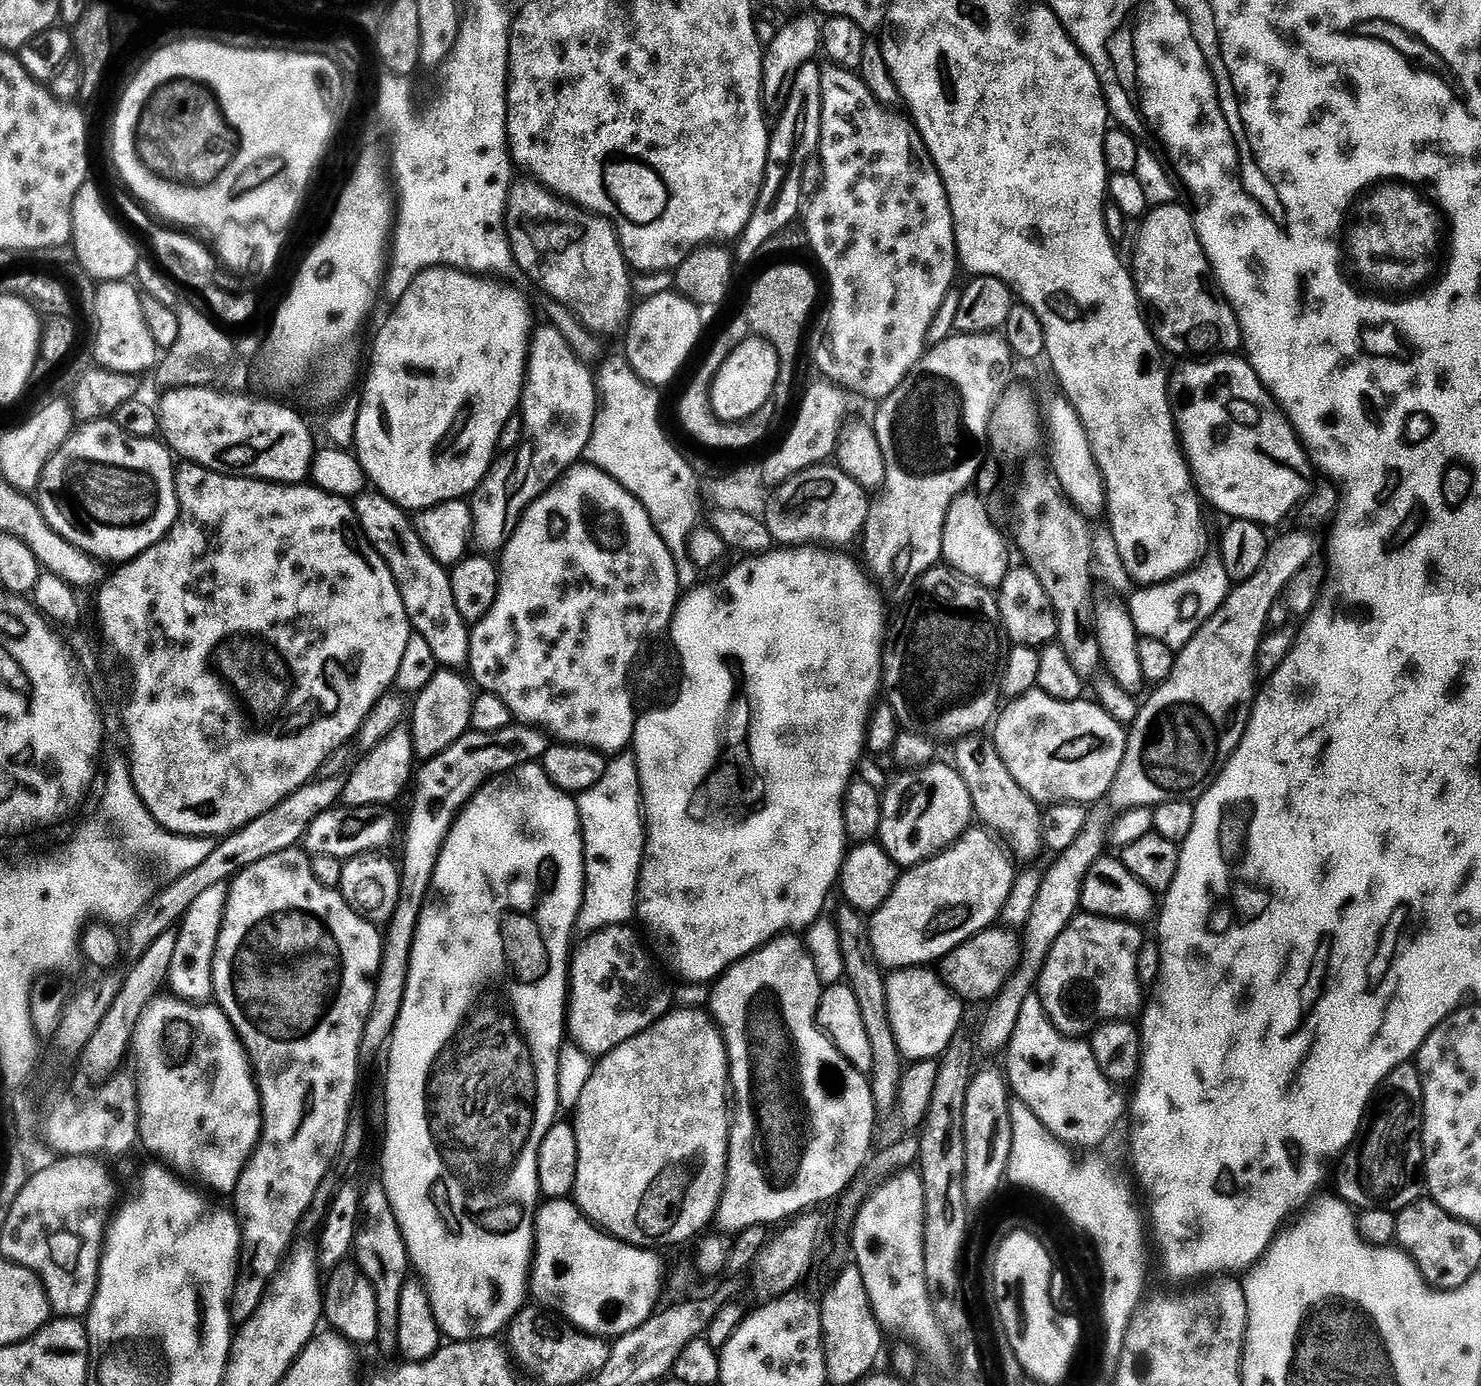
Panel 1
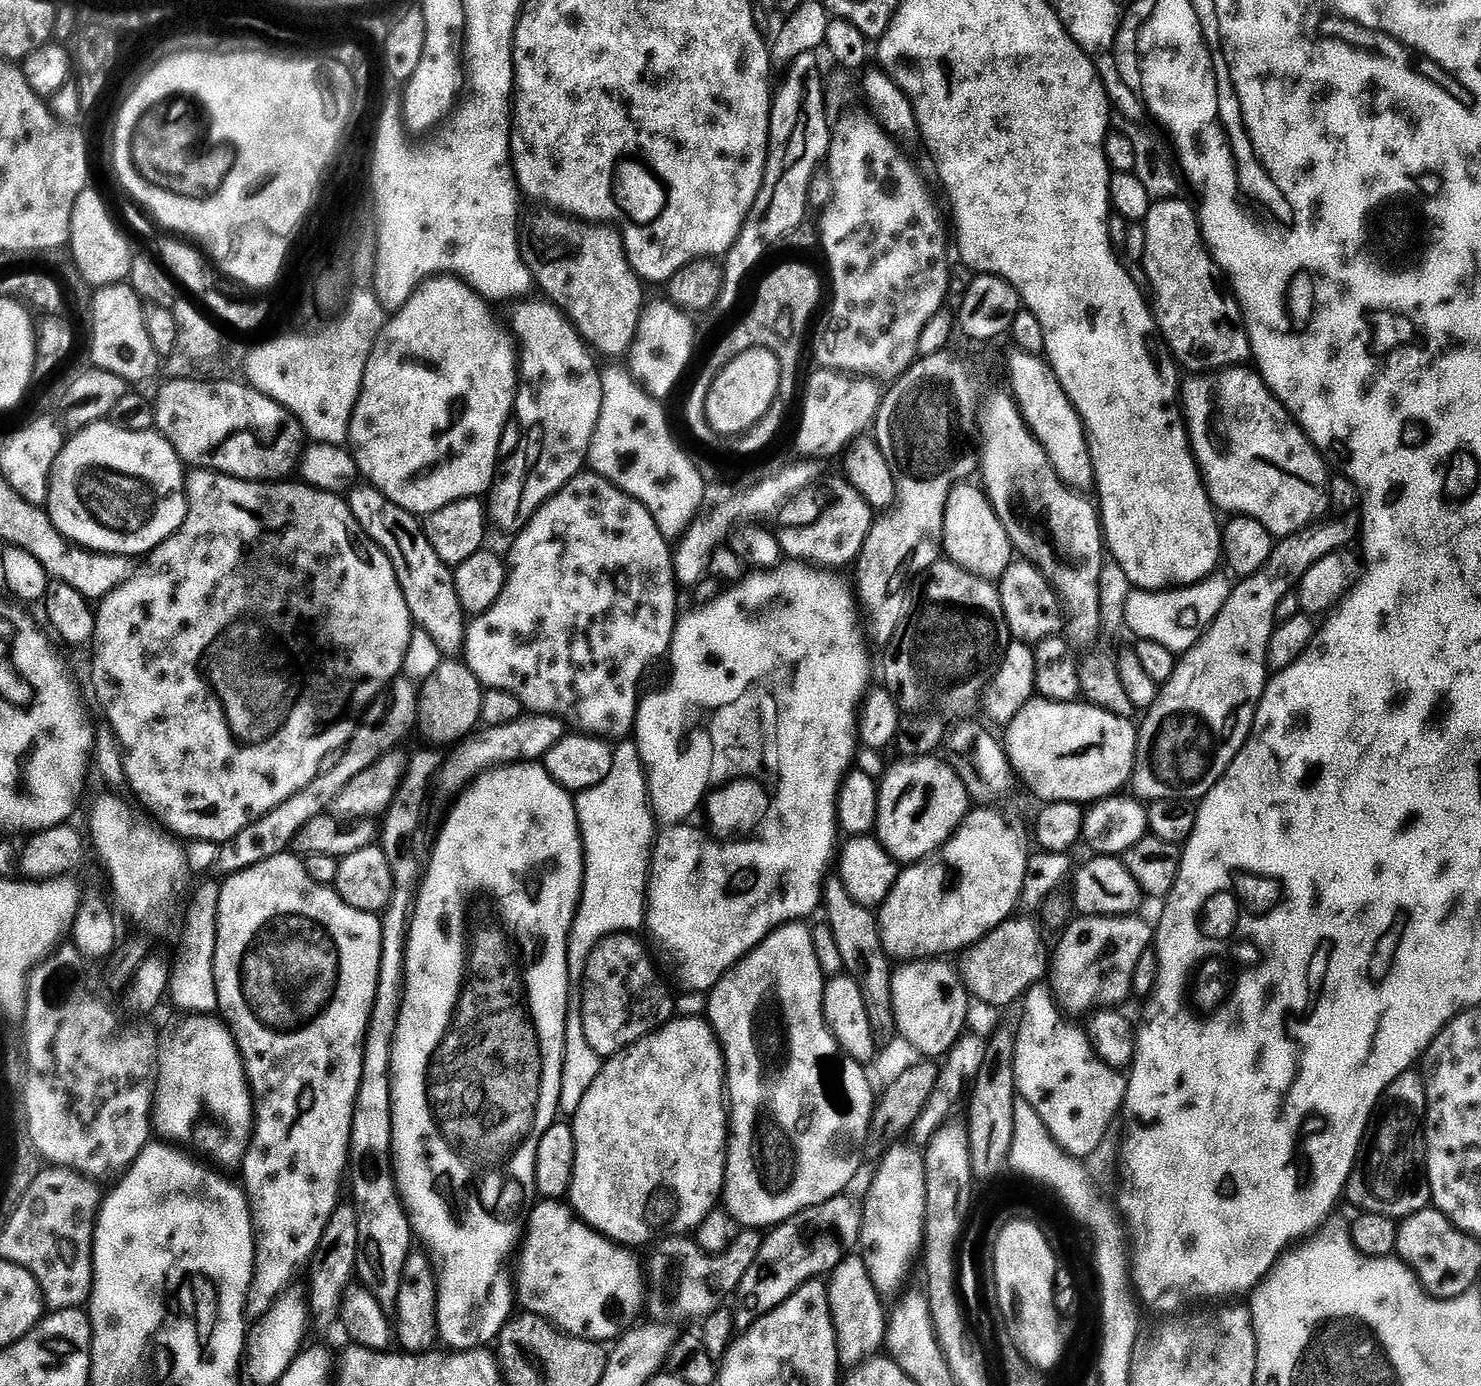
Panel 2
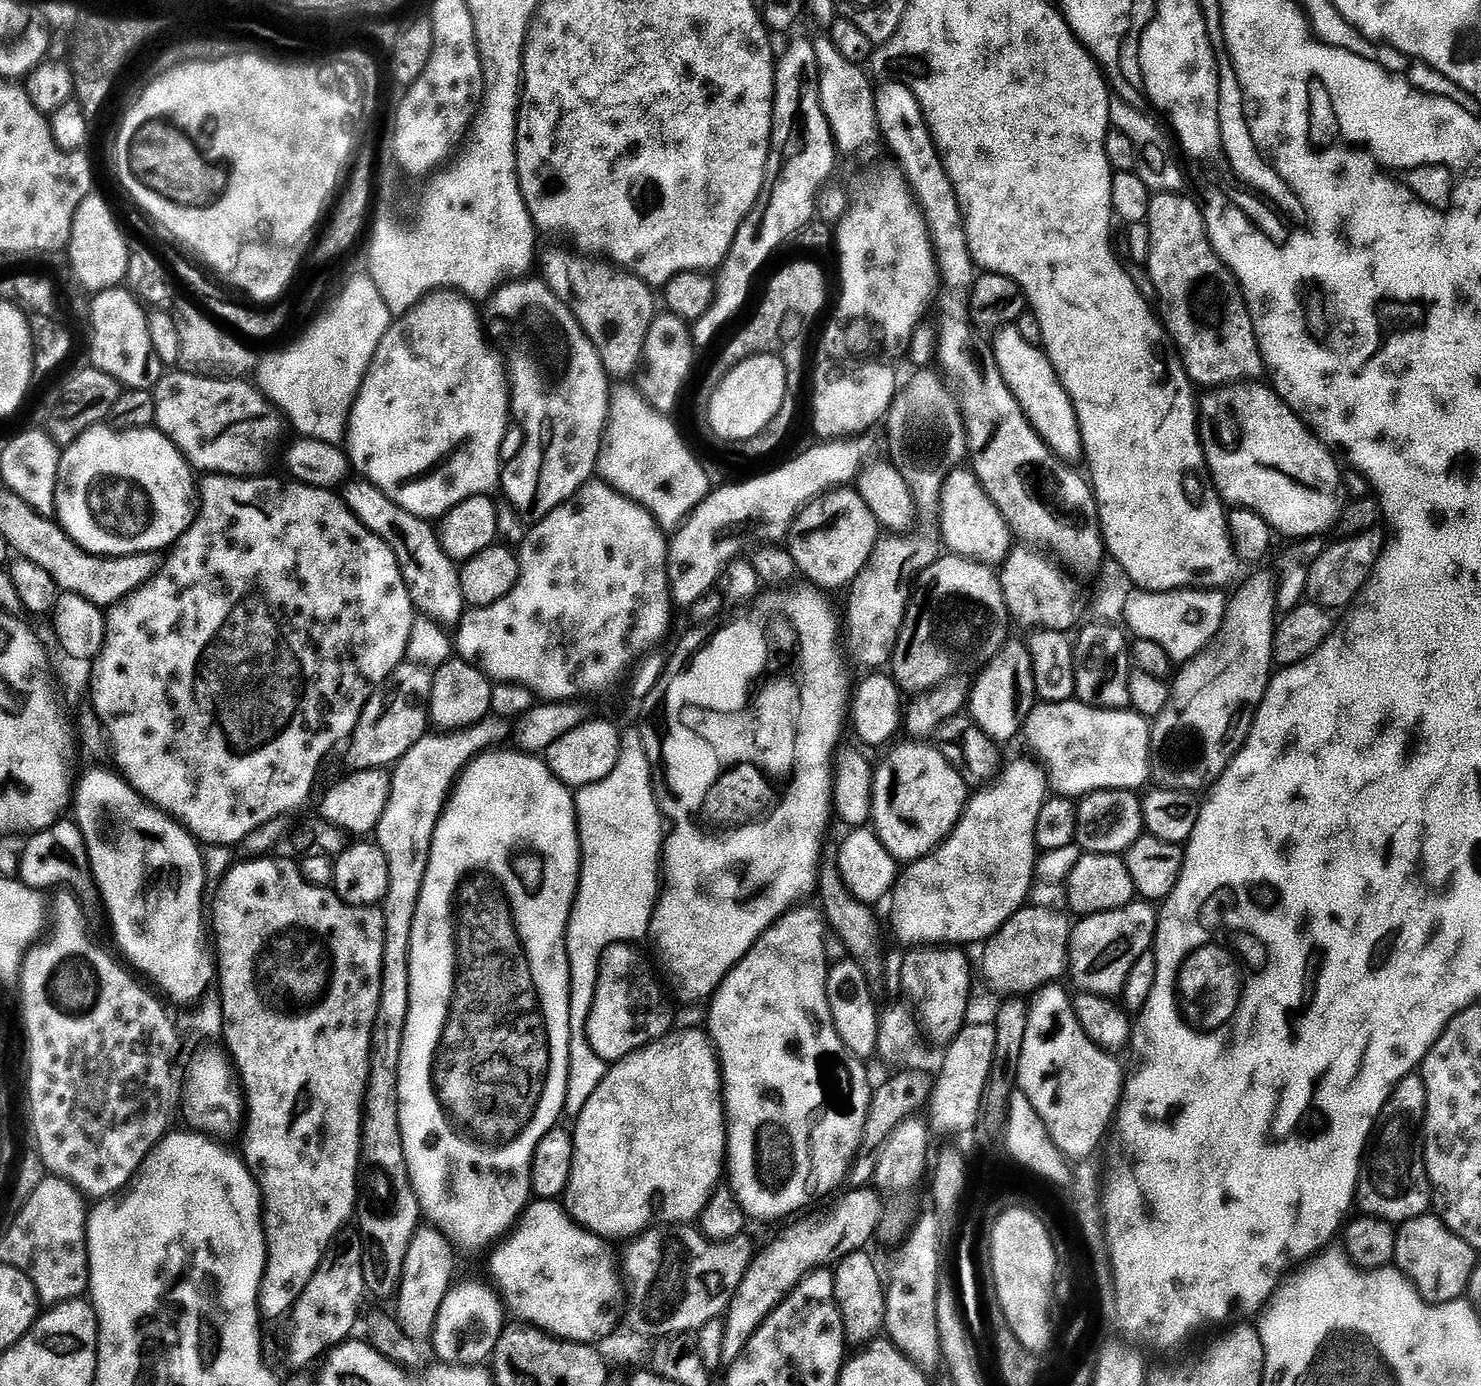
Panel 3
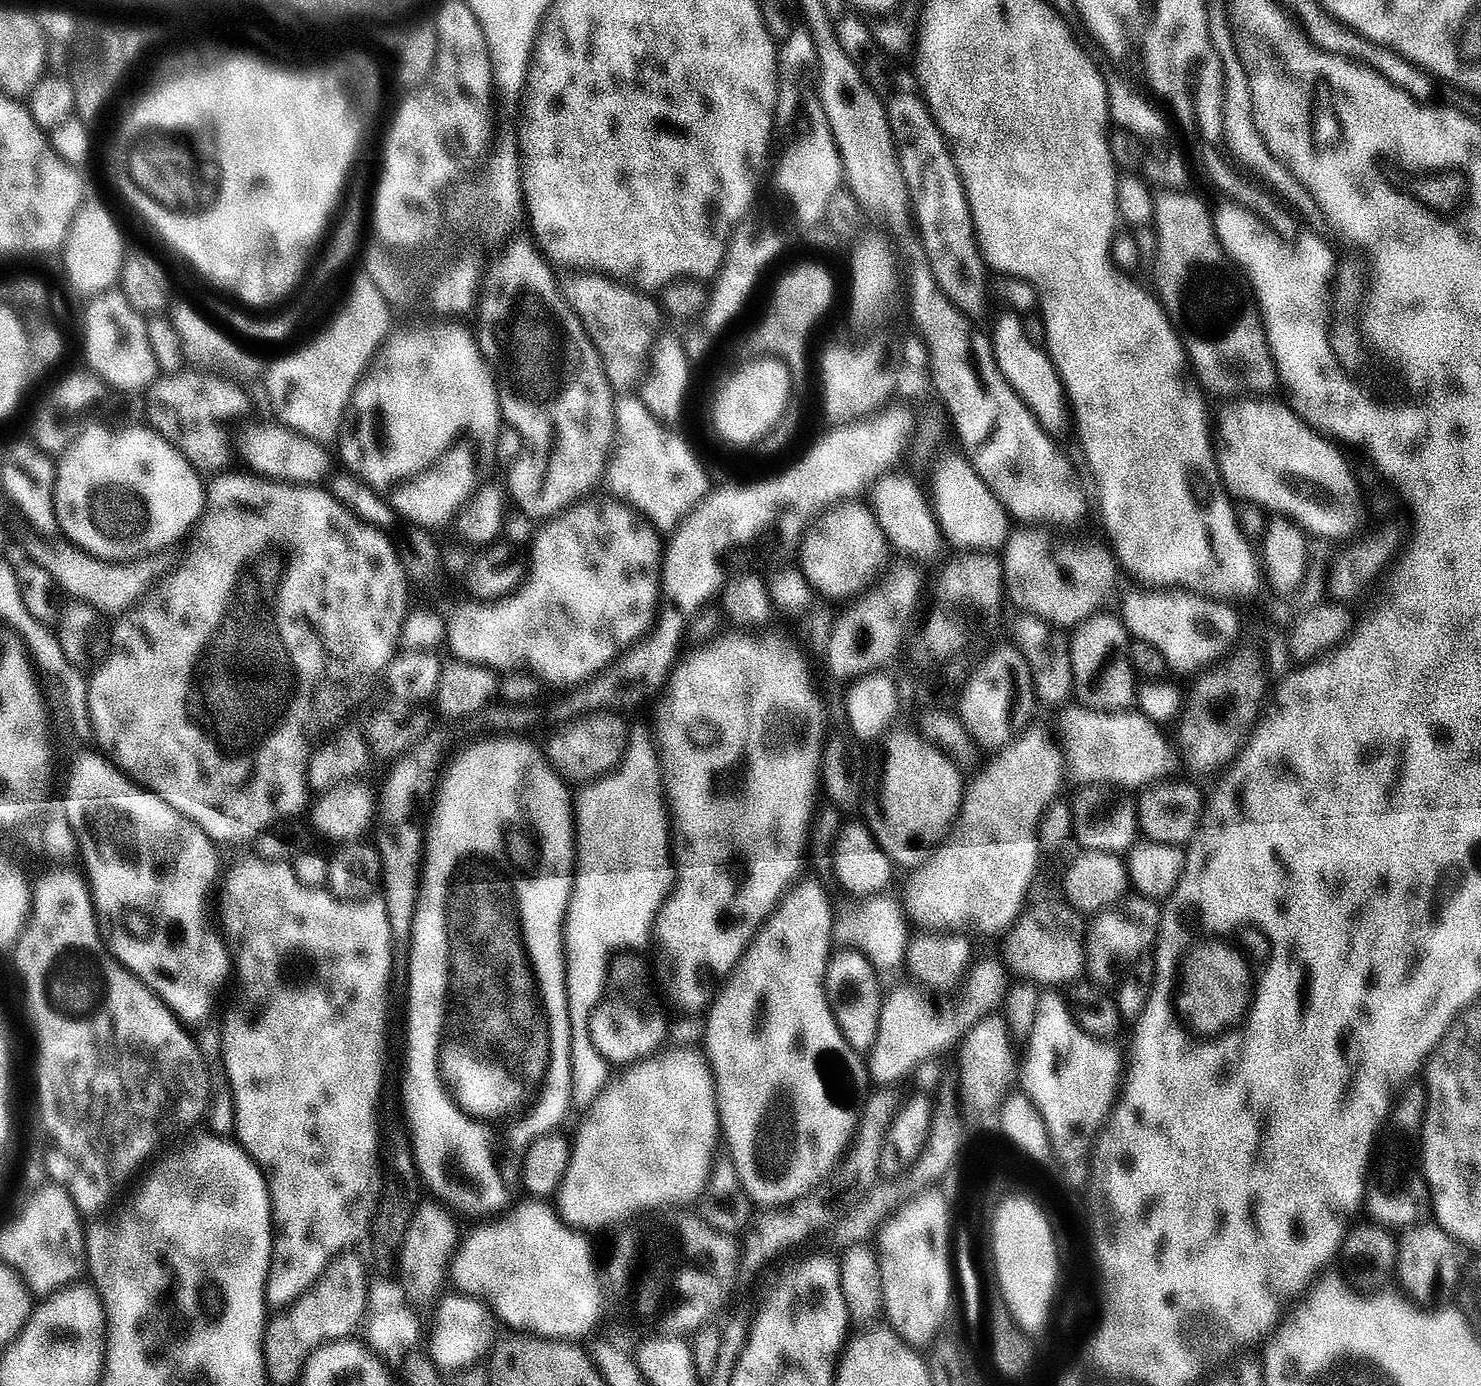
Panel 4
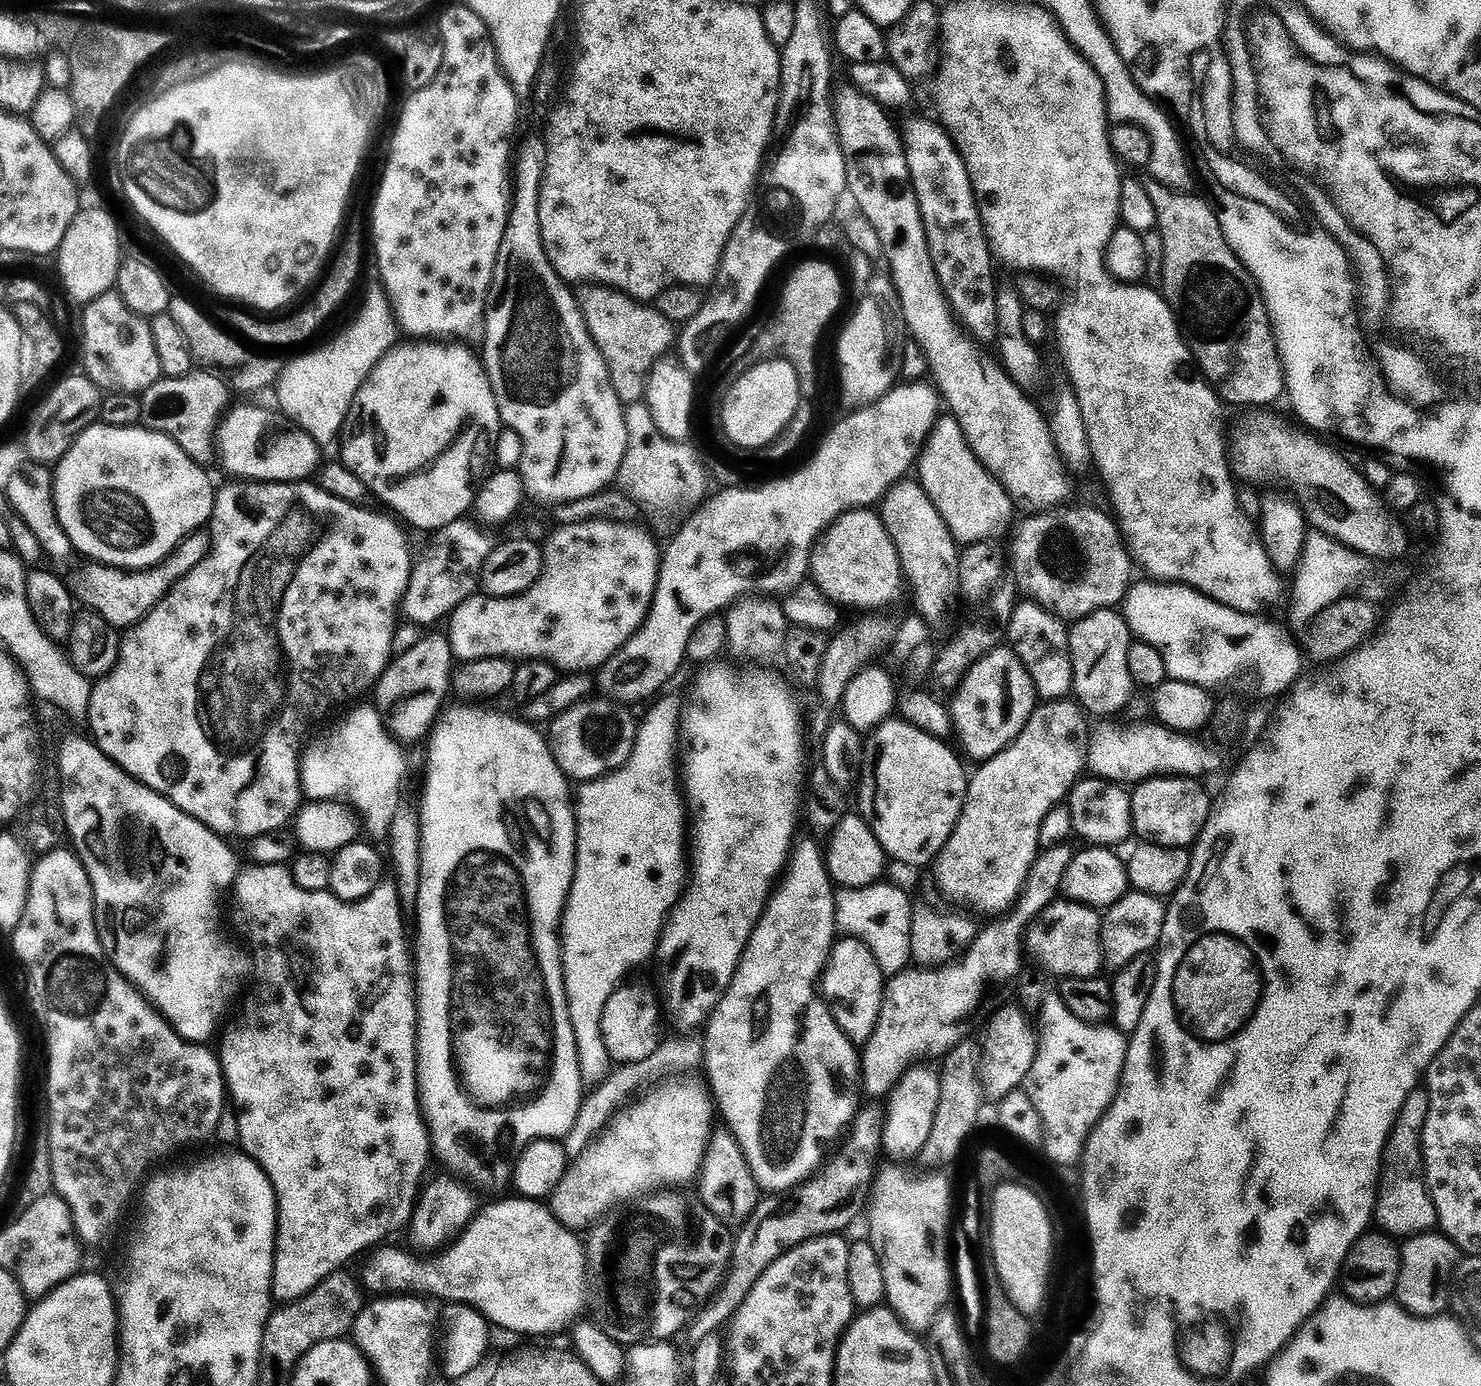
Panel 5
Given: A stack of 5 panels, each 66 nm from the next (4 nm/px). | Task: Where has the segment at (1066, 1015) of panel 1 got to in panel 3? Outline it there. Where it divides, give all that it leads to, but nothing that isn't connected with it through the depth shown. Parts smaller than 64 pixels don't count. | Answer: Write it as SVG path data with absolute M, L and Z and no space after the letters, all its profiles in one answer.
M1133 902L1113 912L1077 919L1070 928L1066 967L1067 975L1072 975L1073 986L1089 996L1119 997L1134 962L1153 947L1157 915L1151 903Z

